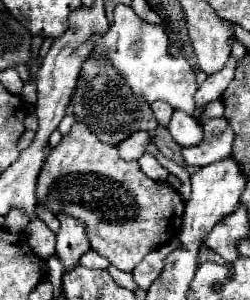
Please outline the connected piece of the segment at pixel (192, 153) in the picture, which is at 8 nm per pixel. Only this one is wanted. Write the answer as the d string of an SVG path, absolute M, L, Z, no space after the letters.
M224 118L208 119L203 122L203 133L203 141L197 147L183 149L183 159L187 165L205 167L231 155L233 133Z

